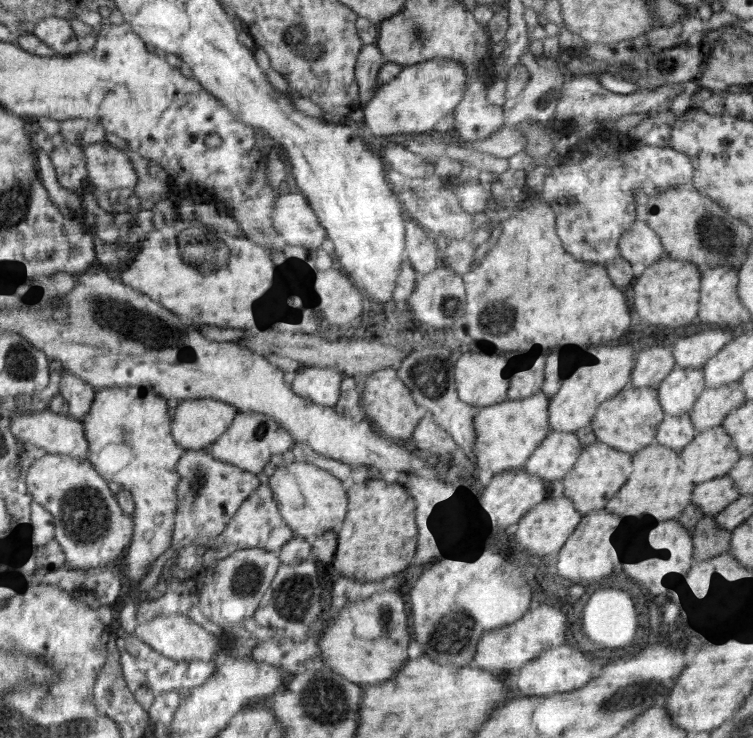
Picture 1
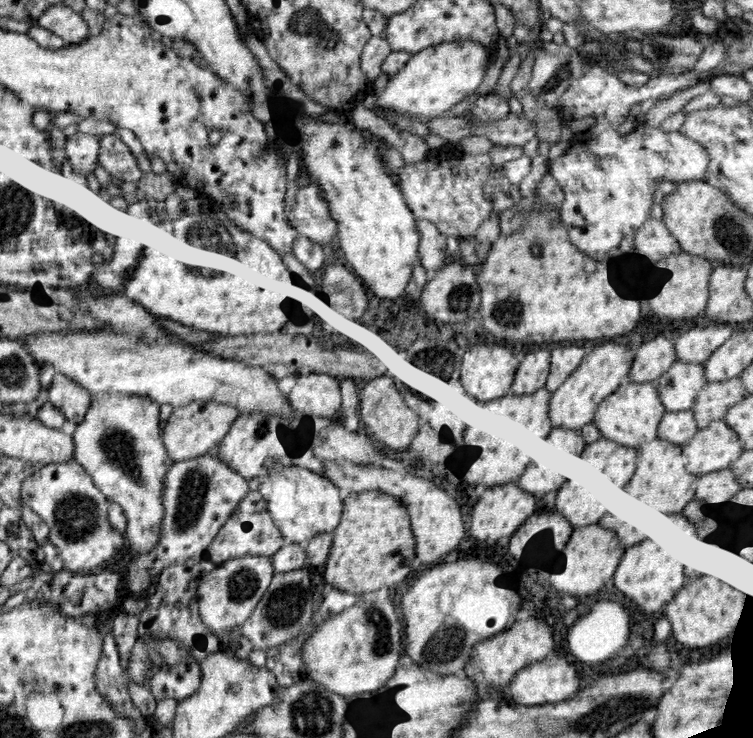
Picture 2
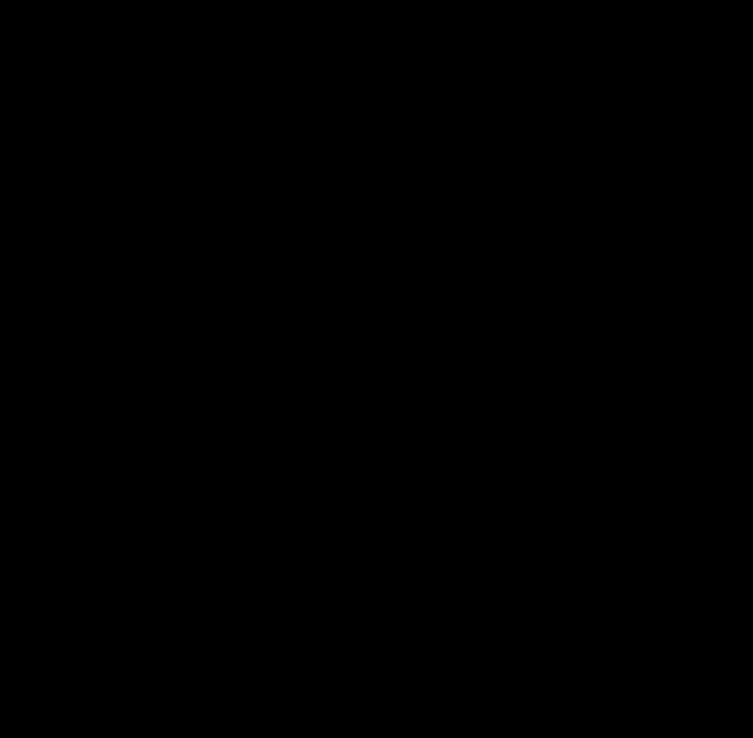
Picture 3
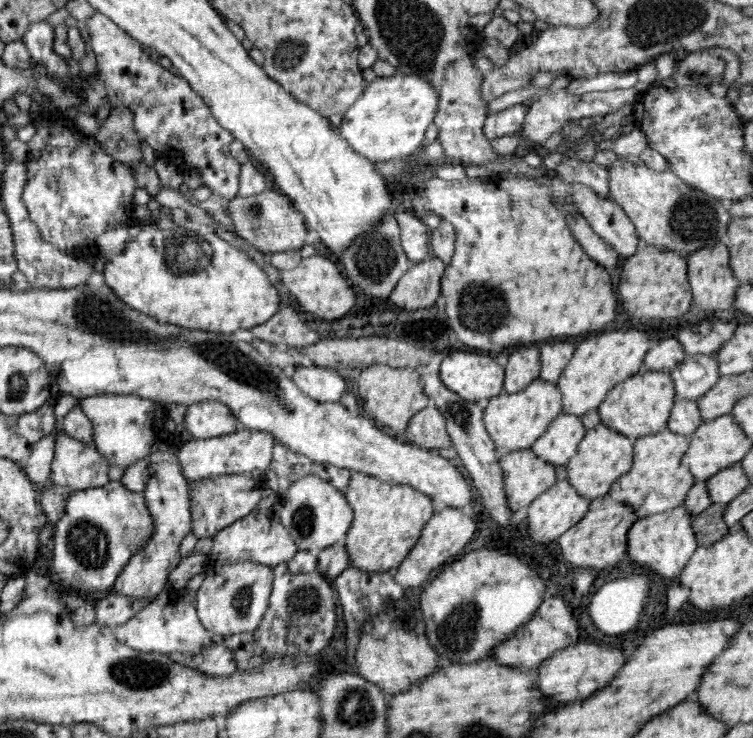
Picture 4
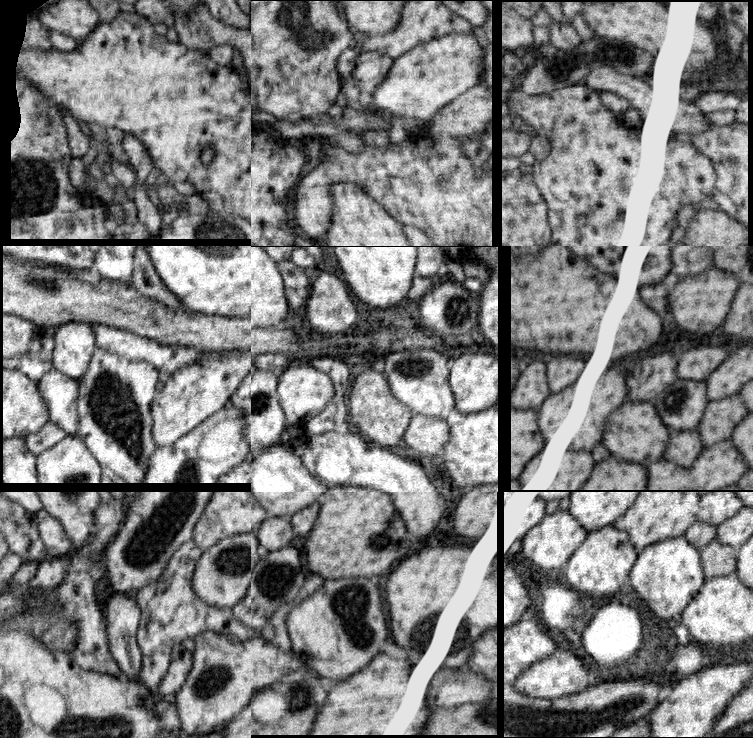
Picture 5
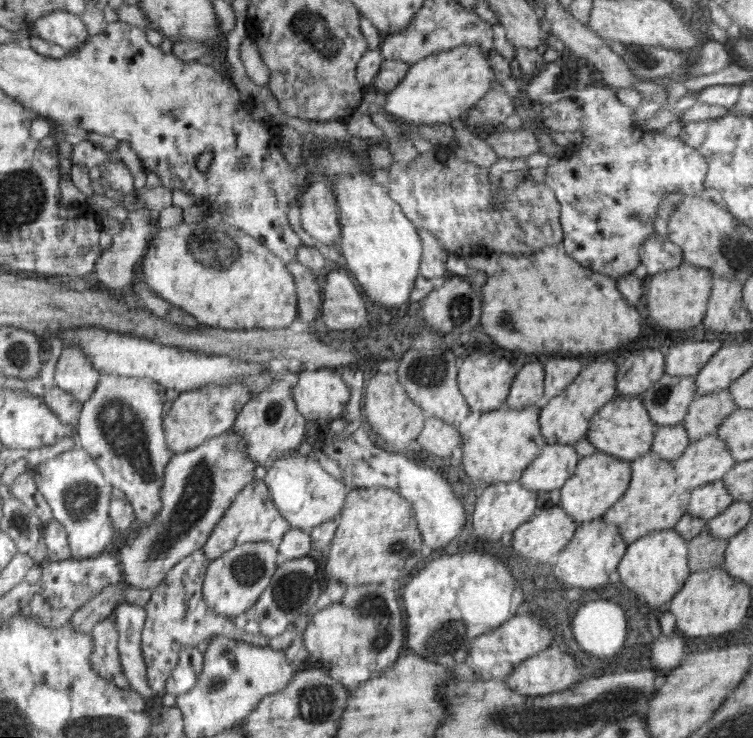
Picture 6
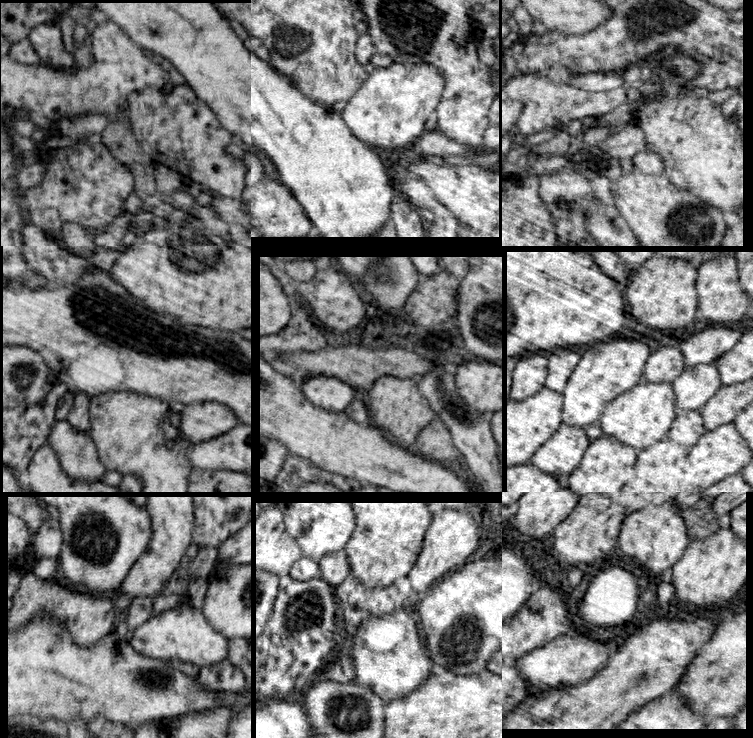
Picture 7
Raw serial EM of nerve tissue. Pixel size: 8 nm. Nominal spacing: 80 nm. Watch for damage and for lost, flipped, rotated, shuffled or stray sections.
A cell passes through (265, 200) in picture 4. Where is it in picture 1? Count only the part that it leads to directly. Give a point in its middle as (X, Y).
(294, 220)

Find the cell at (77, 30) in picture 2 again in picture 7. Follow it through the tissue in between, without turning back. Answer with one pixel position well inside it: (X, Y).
(47, 40)

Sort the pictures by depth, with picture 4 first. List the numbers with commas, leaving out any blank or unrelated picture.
4, 7, 1, 2, 6, 5

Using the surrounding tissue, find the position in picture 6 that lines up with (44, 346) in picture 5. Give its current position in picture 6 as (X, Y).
(47, 357)

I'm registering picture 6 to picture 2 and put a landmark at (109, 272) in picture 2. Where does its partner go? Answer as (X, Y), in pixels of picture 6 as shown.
(115, 262)

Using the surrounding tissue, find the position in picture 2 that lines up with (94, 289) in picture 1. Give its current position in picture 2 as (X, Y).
(88, 300)

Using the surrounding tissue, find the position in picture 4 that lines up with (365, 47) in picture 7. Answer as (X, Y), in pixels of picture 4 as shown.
(369, 57)

